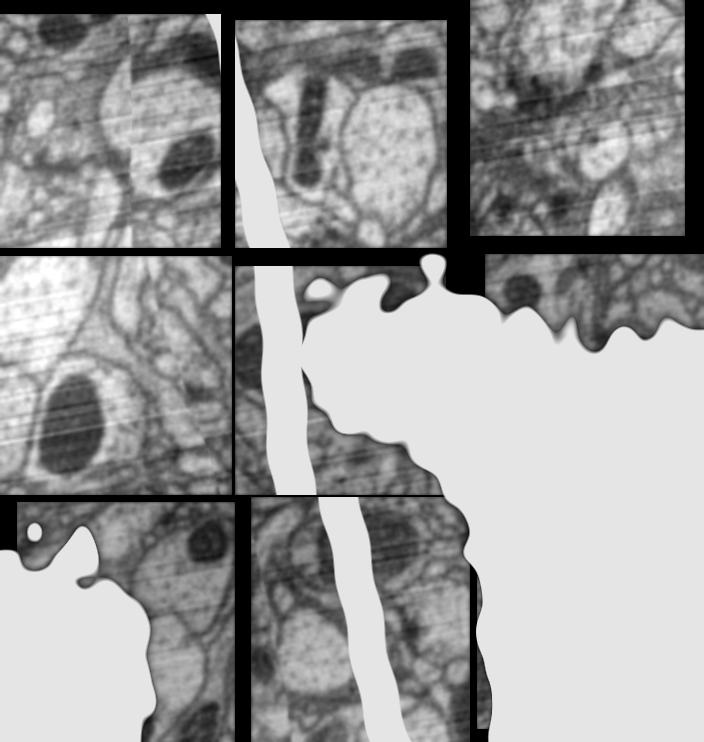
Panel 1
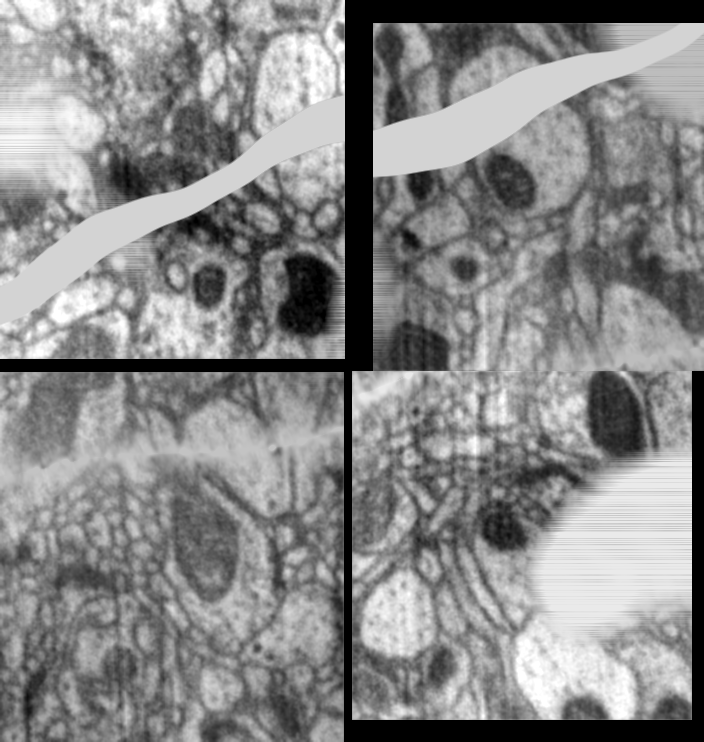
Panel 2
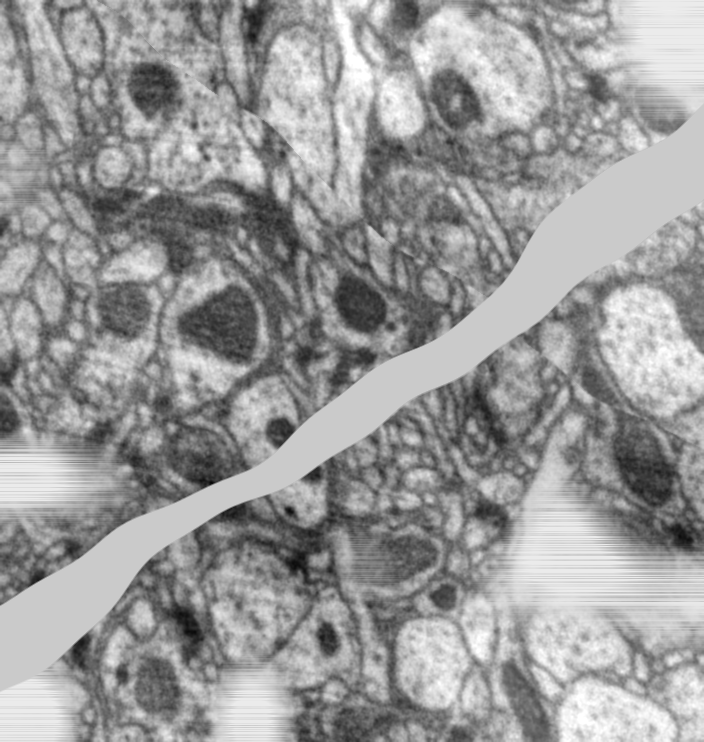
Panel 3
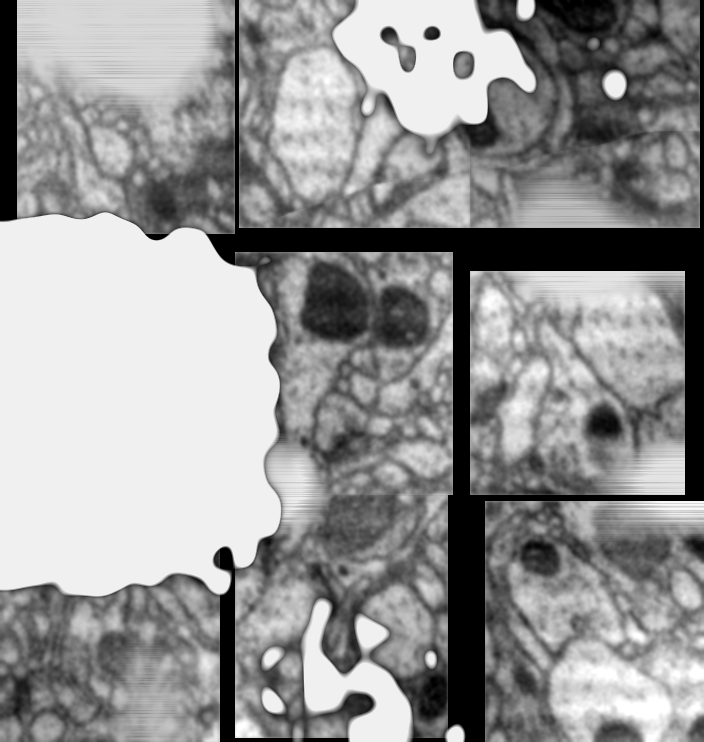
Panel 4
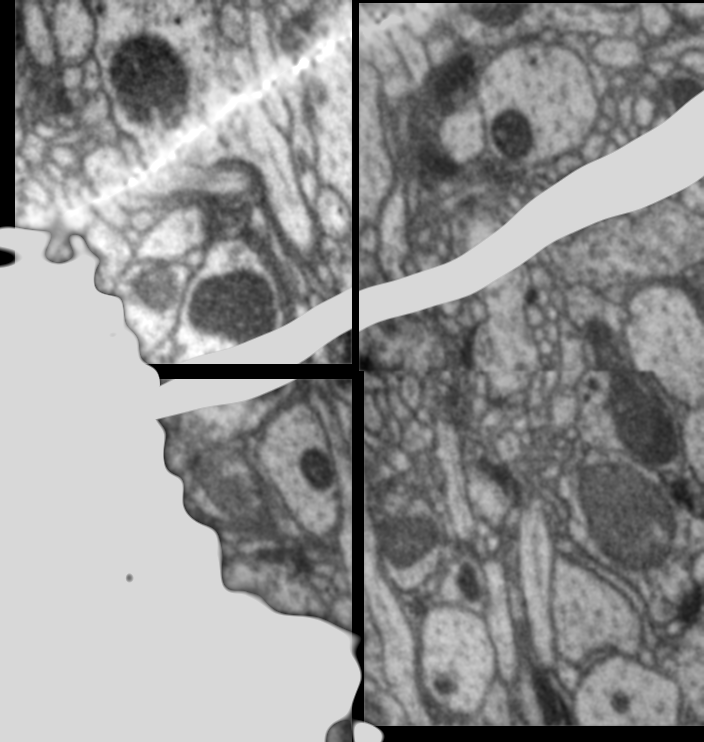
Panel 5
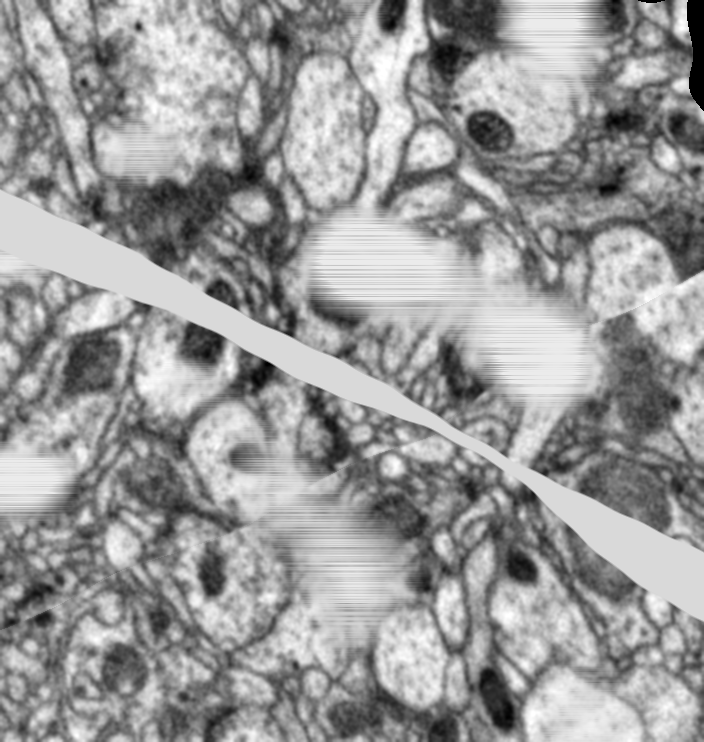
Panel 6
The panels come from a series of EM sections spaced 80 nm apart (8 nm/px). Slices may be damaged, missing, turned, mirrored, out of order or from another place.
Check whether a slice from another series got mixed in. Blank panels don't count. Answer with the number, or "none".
none

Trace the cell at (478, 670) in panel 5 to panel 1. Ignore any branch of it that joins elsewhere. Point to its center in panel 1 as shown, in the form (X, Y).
(313, 655)

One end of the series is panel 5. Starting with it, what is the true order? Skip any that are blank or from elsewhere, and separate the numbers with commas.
5, 3, 6, 4, 2, 1

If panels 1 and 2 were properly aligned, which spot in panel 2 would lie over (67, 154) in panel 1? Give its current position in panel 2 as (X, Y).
(614, 191)

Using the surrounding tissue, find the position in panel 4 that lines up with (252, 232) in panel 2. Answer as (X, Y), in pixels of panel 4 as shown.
(257, 219)

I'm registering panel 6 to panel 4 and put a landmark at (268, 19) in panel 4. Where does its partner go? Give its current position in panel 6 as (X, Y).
(278, 16)

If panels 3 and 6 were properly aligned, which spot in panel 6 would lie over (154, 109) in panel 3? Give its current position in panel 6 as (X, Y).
(151, 91)

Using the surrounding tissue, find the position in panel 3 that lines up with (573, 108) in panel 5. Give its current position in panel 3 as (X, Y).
(530, 93)

